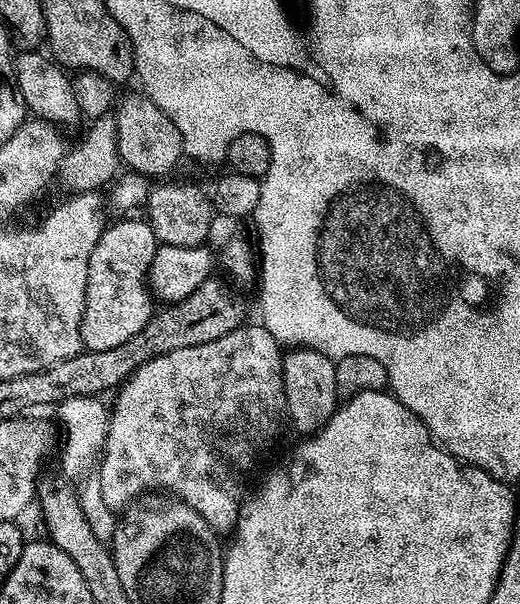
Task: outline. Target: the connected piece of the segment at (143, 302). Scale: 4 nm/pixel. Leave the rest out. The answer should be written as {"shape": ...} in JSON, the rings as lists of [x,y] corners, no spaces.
{"shape":[[[119,217],[119,220],[112,222],[103,228],[101,237],[97,241],[97,245],[93,245],[93,253],[89,257],[89,277],[87,278],[87,292],[85,293],[85,313],[81,321],[81,337],[83,338],[83,346],[88,351],[100,351],[101,349],[115,349],[117,345],[125,345],[125,341],[129,341],[129,337],[133,337],[133,333],[141,333],[141,329],[145,329],[145,325],[151,319],[153,314],[153,296],[150,286],[147,282],[147,268],[150,267],[153,257],[155,256],[155,248],[157,240],[150,223],[146,218],[127,219],[131,217]]]}

